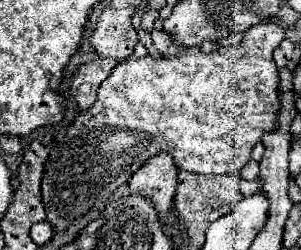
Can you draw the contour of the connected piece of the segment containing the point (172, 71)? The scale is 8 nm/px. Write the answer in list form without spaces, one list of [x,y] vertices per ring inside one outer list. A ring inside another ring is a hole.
[[[268,18],[258,22],[258,24],[266,24],[266,26],[252,26],[244,32],[244,38],[238,46],[228,46],[228,48],[218,48],[210,54],[204,54],[198,46],[190,46],[190,48],[184,48],[180,46],[176,54],[172,56],[160,56],[160,58],[154,58],[150,54],[146,54],[144,58],[136,58],[134,54],[128,56],[126,60],[122,60],[114,72],[100,84],[98,88],[98,98],[96,102],[92,104],[92,108],[88,108],[86,112],[82,112],[74,124],[66,130],[66,136],[50,150],[50,156],[44,164],[44,176],[42,176],[42,198],[44,198],[44,204],[46,204],[46,220],[56,228],[56,232],[60,230],[66,230],[70,226],[72,220],[84,216],[94,204],[98,198],[108,198],[120,184],[124,184],[132,172],[136,172],[150,156],[158,154],[158,152],[170,152],[174,156],[174,162],[178,168],[184,168],[188,172],[198,172],[198,174],[232,174],[236,170],[242,170],[244,164],[250,160],[250,154],[252,154],[252,148],[254,144],[262,138],[262,126],[266,130],[274,128],[274,120],[276,120],[276,112],[280,109],[280,80],[278,76],[278,66],[272,58],[272,52],[278,48],[278,44],[282,42],[284,38],[284,28],[280,24],[274,24],[270,22]]]

